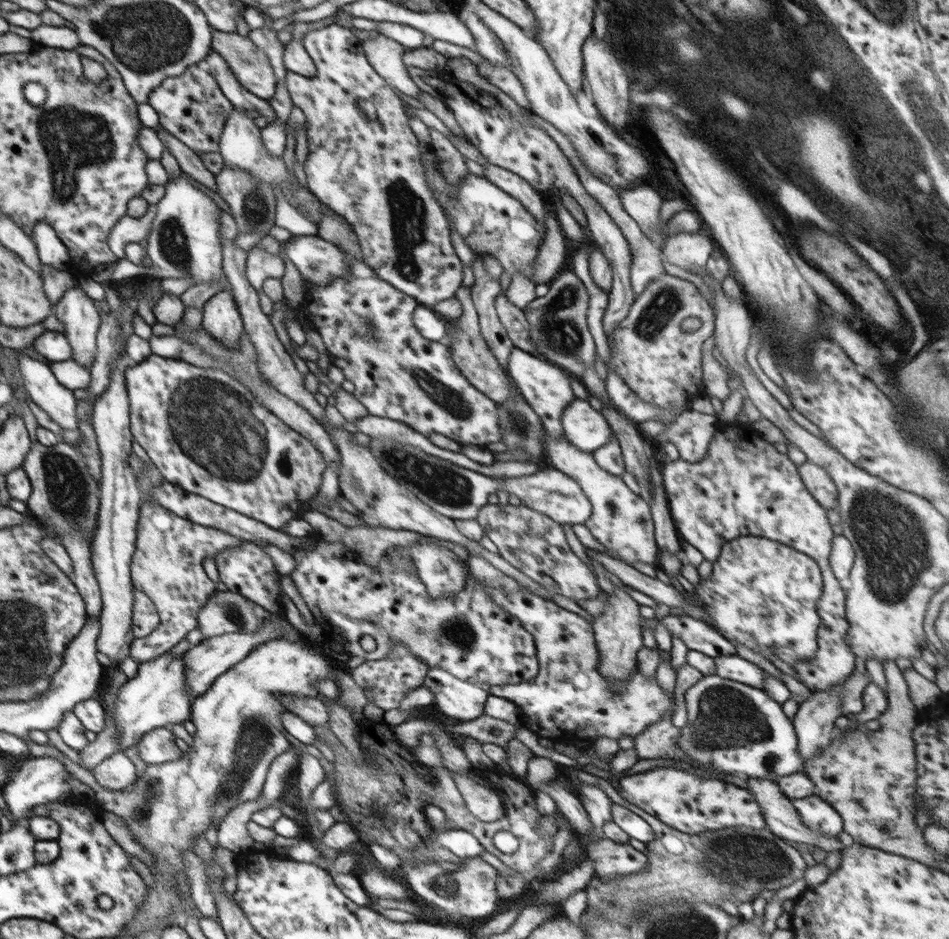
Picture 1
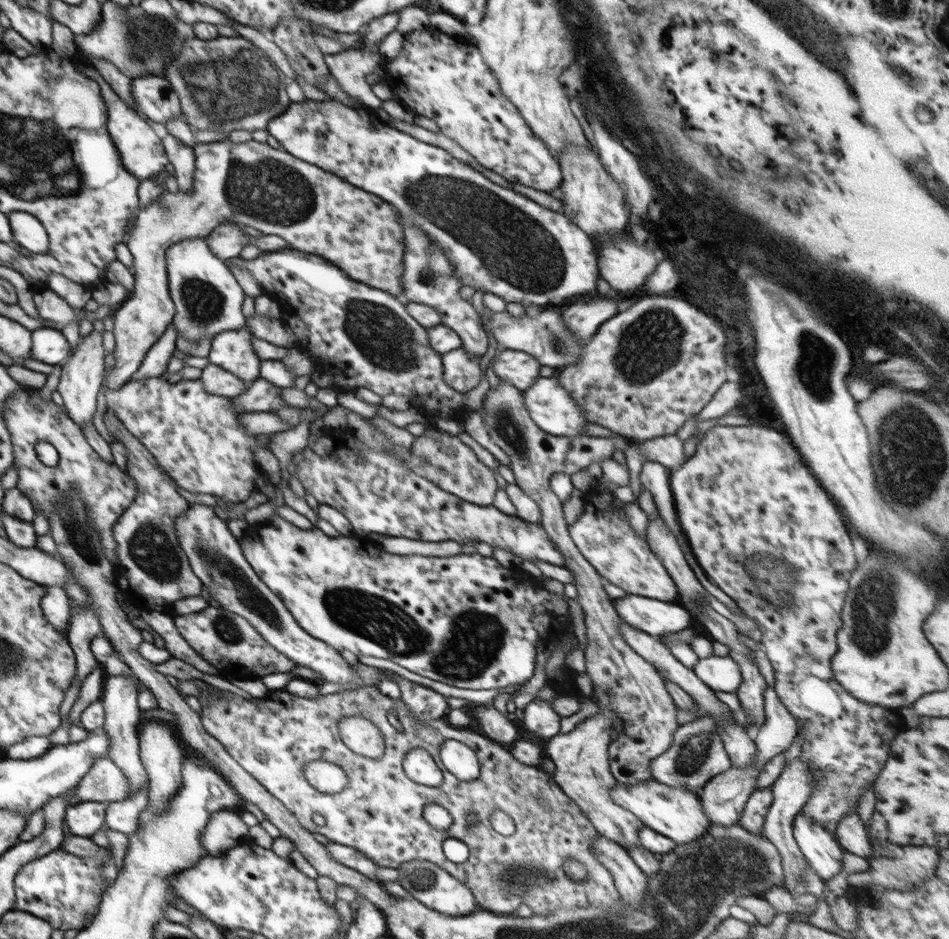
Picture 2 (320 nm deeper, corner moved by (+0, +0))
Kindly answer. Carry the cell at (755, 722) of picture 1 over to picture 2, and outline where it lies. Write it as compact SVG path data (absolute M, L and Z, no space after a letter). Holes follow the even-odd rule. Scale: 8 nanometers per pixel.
M703 712L698 720L692 720L678 727L678 731L672 737L672 746L662 756L651 762L650 770L654 780L682 790L700 793L711 778L728 770L732 762L726 752L720 732L716 731L716 722L718 721Z

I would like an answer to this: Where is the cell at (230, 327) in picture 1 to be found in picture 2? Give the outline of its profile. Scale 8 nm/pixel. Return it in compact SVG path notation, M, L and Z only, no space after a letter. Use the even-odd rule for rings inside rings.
M242 327L224 331L211 339L209 361L251 384L259 376L261 360L254 352L251 332Z

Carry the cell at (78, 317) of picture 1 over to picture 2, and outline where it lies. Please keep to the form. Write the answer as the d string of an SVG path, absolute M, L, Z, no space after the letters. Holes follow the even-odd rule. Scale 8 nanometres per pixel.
M93 330L87 337L80 336L76 351L62 363L63 369L57 388L63 398L67 414L79 426L92 422L92 416L96 414L96 396L102 392L102 378L107 372L104 369L107 354L102 347L102 334Z

